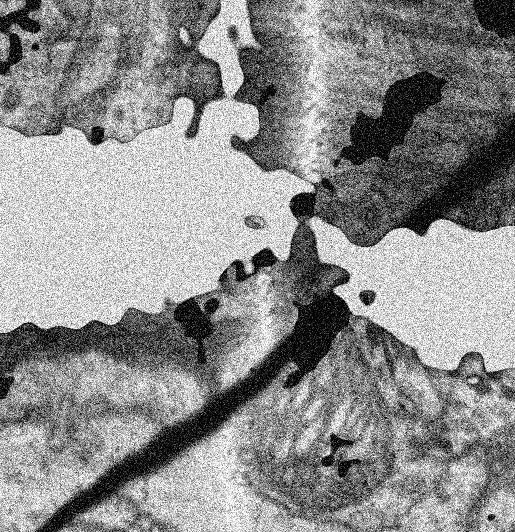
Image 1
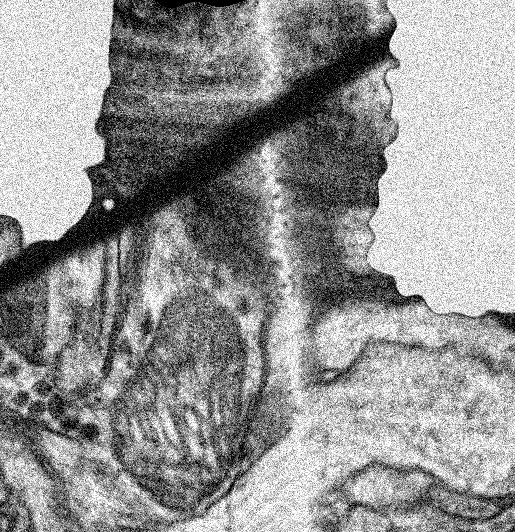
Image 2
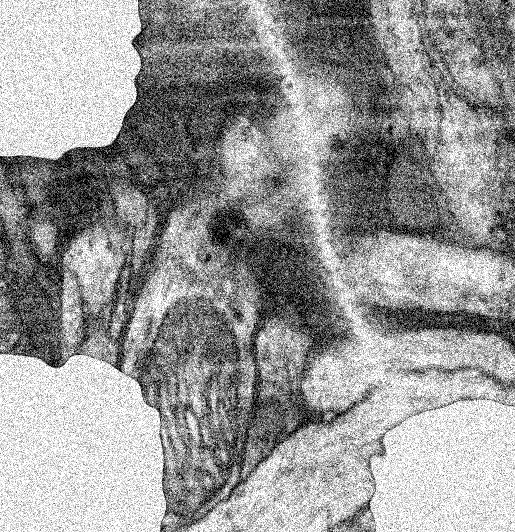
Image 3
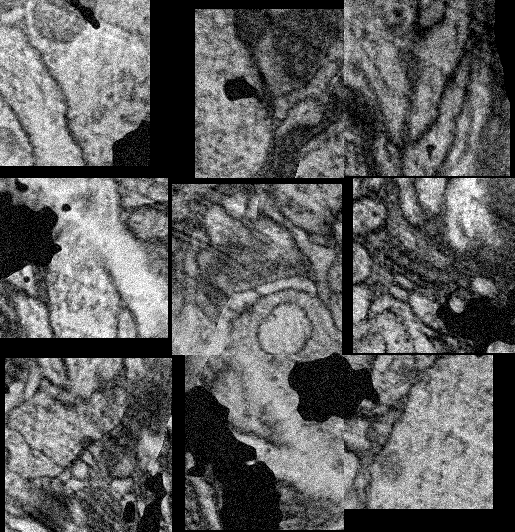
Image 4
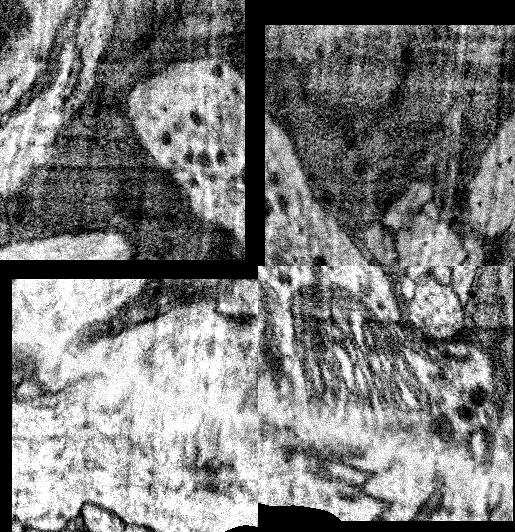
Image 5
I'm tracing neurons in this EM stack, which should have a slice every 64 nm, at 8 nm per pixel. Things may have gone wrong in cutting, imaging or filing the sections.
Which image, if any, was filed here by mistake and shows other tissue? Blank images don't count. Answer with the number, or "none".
4

